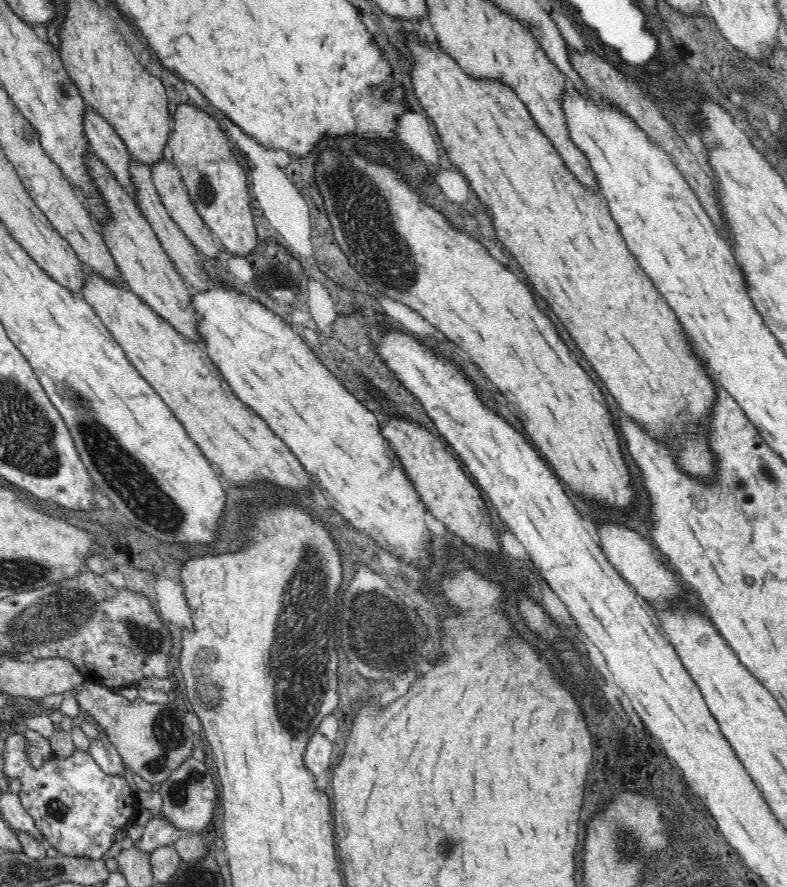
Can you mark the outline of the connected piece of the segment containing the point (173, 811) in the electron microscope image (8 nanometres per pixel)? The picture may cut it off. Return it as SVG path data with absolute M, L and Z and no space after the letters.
M176 770L172 772L164 782L158 787L163 804L161 812L158 815L153 814L153 810L148 808L142 808L139 816L137 817L136 823L142 826L146 825L152 817L166 817L173 826L184 831L202 832L206 826L212 820L214 807L217 805L218 792L216 786L212 781L212 775L210 770L208 773L204 773L197 770L192 770L191 775L186 781L176 783Z

